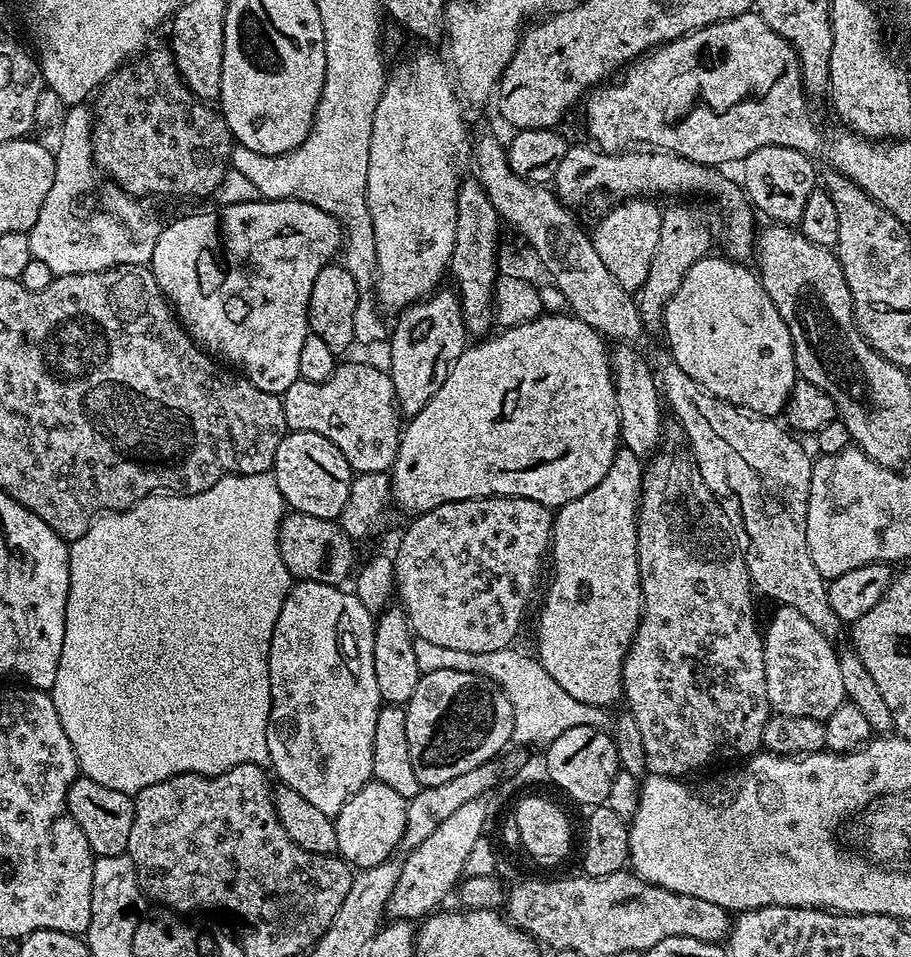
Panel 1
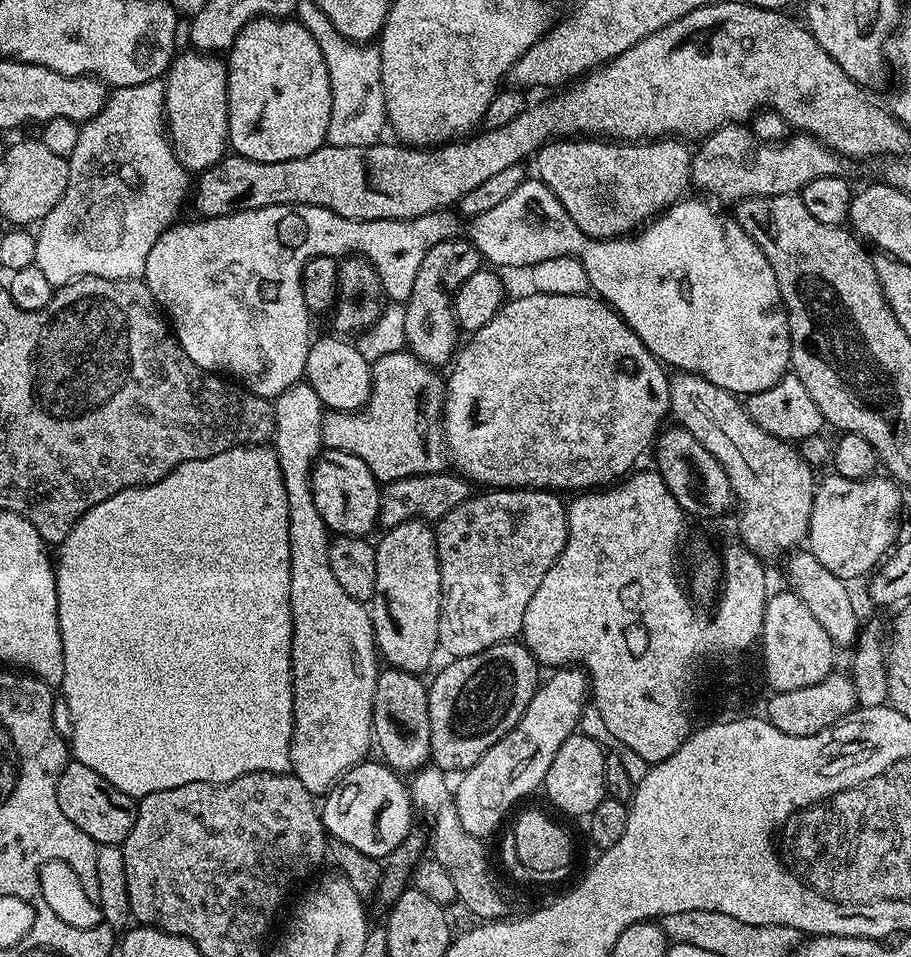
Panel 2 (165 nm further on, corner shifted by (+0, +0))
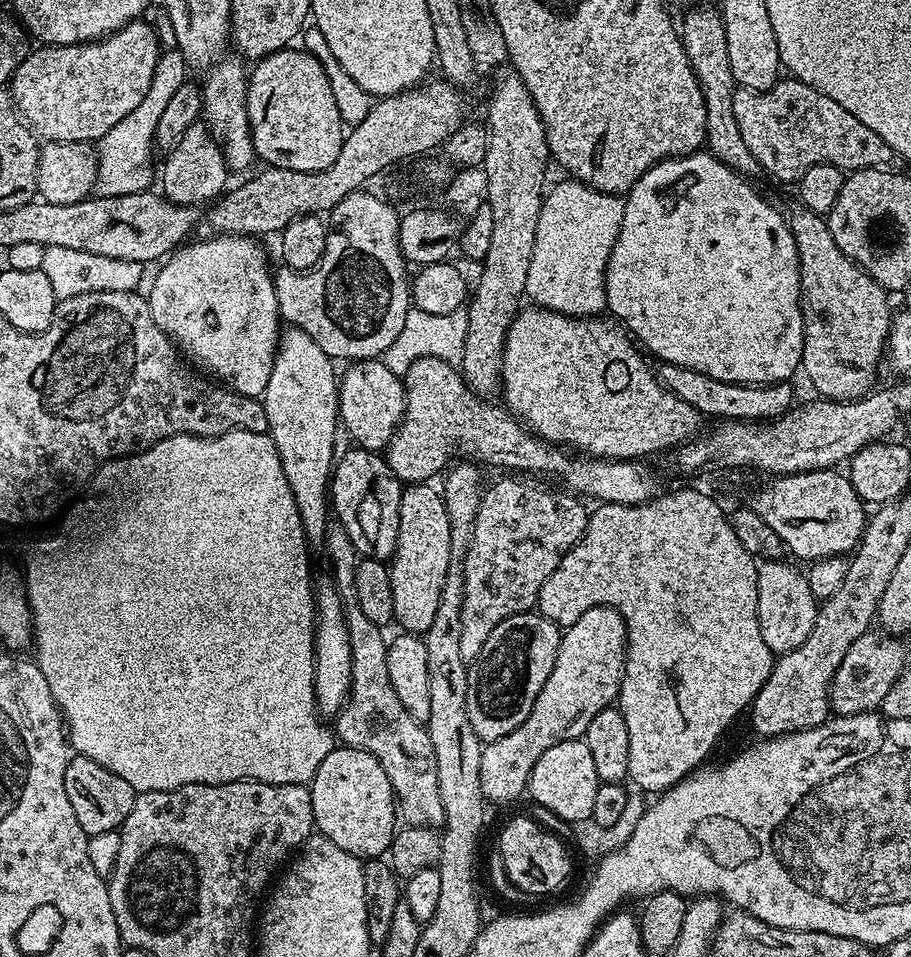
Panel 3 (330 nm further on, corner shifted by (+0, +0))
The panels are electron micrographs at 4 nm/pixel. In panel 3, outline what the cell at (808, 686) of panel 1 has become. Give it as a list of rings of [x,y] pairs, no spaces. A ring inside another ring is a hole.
[[[768,558],[757,567],[758,574],[758,626],[762,630],[762,642],[773,654],[783,654],[802,646],[814,630],[814,618],[818,601],[810,590],[807,575],[791,568],[780,558]]]

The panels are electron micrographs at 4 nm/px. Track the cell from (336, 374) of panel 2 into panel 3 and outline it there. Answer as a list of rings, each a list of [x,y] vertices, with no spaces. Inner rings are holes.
[[[383,359],[358,360],[347,365],[339,377],[340,414],[339,423],[353,436],[355,443],[368,452],[387,449],[392,433],[404,419],[406,397],[403,379],[386,370]]]

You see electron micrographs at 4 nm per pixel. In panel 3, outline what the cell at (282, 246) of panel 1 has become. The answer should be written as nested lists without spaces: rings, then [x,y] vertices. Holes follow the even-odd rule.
[[[213,235],[211,238],[200,238],[193,242],[185,243],[176,249],[159,265],[160,273],[152,280],[152,289],[146,292],[146,299],[150,306],[150,314],[154,318],[154,322],[158,326],[158,330],[162,330],[168,335],[169,340],[176,345],[177,349],[197,369],[203,370],[209,377],[215,378],[217,381],[223,382],[234,392],[240,392],[244,396],[263,397],[266,390],[266,382],[270,382],[270,370],[274,370],[274,358],[276,357],[276,349],[282,339],[282,317],[278,310],[278,298],[276,297],[276,282],[274,279],[273,269],[268,269],[268,260],[264,257],[264,252],[259,248],[257,241],[250,236],[222,236]]]

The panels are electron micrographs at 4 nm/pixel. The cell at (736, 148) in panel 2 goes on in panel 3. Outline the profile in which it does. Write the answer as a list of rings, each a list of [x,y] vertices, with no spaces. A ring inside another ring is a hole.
[[[781,78],[770,90],[755,92],[749,88],[737,87],[734,94],[734,118],[738,121],[738,130],[742,134],[742,142],[746,142],[750,154],[758,158],[760,168],[768,171],[776,180],[792,180],[799,182],[802,174],[810,170],[810,166],[838,166],[846,174],[858,171],[860,168],[882,168],[887,169],[894,153],[870,126],[862,126],[850,110],[842,110],[834,98],[826,98],[814,86],[806,86],[806,82],[795,78]]]

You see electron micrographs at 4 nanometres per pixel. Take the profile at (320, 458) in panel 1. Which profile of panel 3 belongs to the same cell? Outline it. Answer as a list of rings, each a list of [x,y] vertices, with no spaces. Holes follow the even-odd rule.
[[[359,446],[335,461],[330,481],[330,508],[339,527],[346,530],[353,548],[361,557],[391,561],[398,542],[401,481],[390,470],[380,452],[368,452]]]

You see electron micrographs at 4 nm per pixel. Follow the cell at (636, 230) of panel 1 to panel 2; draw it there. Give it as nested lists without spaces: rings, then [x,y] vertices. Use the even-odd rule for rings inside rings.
[[[557,138],[536,153],[535,175],[566,206],[566,214],[574,218],[578,230],[593,240],[612,240],[643,228],[687,193],[684,191],[692,184],[693,157],[687,146],[680,138],[647,142]]]

